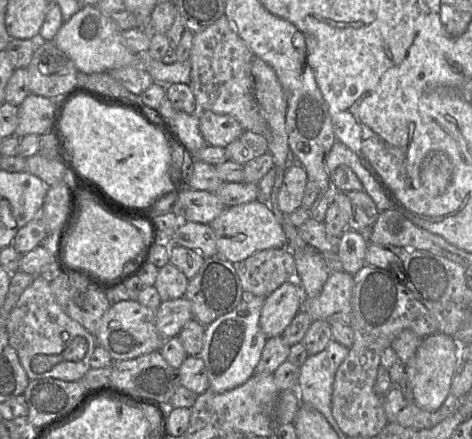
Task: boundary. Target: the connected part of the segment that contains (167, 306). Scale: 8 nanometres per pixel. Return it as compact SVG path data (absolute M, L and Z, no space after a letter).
M184 296L162 302L156 311L156 326L164 340L178 336L183 326L191 319L191 304Z

